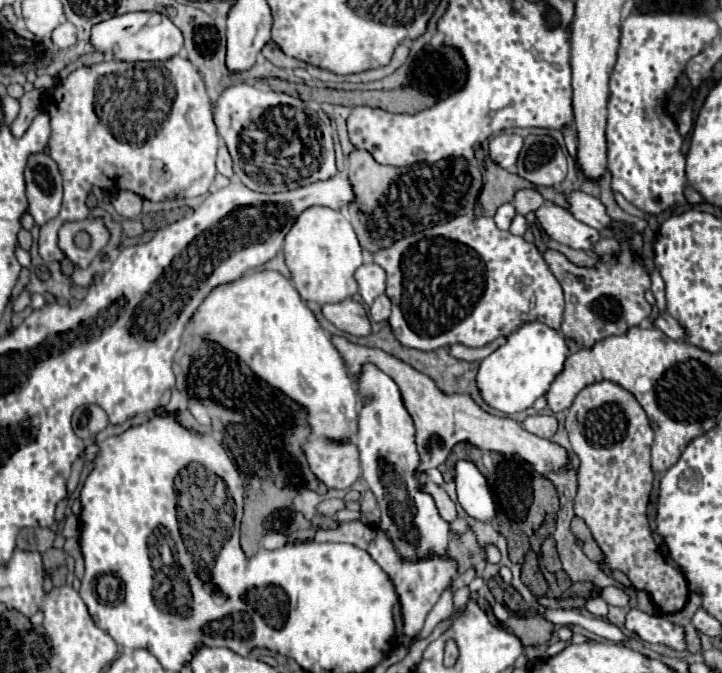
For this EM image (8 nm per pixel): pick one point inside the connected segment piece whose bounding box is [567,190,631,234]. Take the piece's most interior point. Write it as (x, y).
(589, 210)

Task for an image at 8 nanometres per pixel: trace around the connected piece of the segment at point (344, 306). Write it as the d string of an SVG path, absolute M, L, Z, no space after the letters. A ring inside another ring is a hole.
M355 300L325 304L323 314L341 332L347 332L347 334L353 334L353 336L367 336L371 332L371 322L367 318L367 312Z

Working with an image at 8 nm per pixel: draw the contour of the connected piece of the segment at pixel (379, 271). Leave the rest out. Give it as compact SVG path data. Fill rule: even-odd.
M365 264L357 268L355 280L359 284L359 294L365 304L371 304L377 296L385 292L385 270L377 264Z

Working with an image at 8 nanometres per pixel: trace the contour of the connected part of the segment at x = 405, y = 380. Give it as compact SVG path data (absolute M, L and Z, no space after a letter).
M333 336L331 342L339 350L339 354L349 370L349 376L353 378L355 384L359 382L359 372L361 372L363 364L375 364L379 370L383 370L387 376L391 376L397 382L399 392L403 396L403 406L407 408L407 412L415 424L415 444L419 448L419 460L421 460L419 470L421 472L443 464L445 458L449 456L451 448L457 442L471 442L473 446L484 451L515 454L515 456L523 458L525 462L529 462L539 474L563 472L565 466L571 462L569 452L563 446L527 432L519 422L513 422L511 418L493 416L493 414L481 410L473 402L473 398L467 394L451 394L451 396L443 394L429 376L417 372L415 368L397 360L395 356L391 356L379 348L353 344L343 336Z

